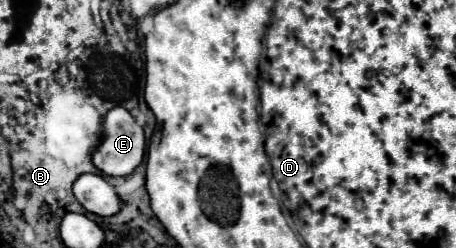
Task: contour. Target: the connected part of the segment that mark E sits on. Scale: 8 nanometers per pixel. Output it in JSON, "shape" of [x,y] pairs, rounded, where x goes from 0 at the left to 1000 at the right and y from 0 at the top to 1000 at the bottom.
{"shape":[[[268,427],[246,435],[228,484],[228,532],[206,661],[237,710],[285,710],[316,645],[320,548],[285,452]]]}

